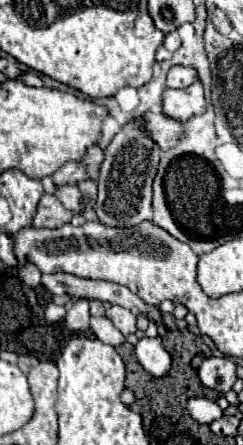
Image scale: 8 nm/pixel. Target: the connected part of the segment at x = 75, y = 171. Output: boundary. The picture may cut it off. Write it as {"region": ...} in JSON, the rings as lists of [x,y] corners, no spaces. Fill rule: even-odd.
{"region":[[[67,162],[51,178],[55,184],[77,184],[81,180],[87,180],[89,174],[83,162]]]}

